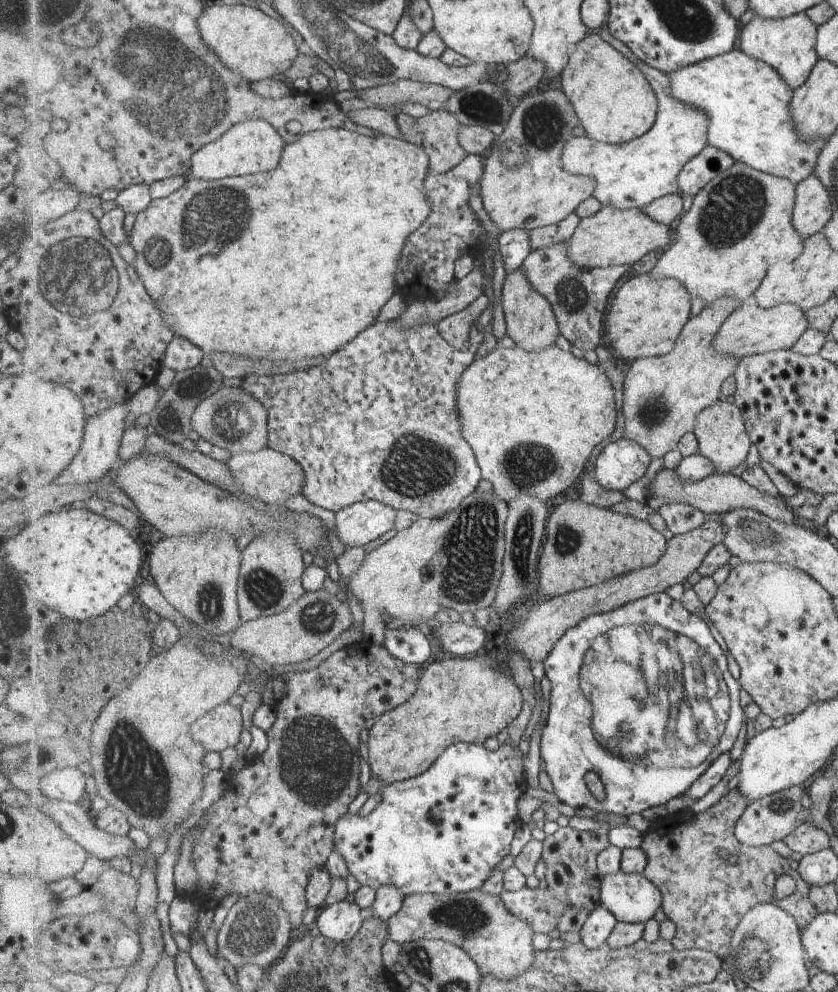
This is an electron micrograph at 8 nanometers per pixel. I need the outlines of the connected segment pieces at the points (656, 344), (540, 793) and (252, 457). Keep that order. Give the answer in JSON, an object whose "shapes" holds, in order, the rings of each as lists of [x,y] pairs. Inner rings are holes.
{"shapes":[[[[647,274],[625,282],[613,297],[607,316],[605,336],[609,338],[610,348],[621,359],[669,354],[691,319],[691,301],[689,290],[673,278],[657,280]]],[[[532,787],[527,788],[524,792],[524,796],[520,798],[518,809],[520,810],[520,818],[526,824],[531,822],[531,816],[537,808],[541,808],[543,804],[547,806],[553,806],[553,808],[559,810],[559,813],[571,818],[575,816],[575,807],[570,804],[564,803],[557,793],[546,792],[543,788]]],[[[270,447],[256,452],[232,455],[227,460],[227,468],[245,495],[258,498],[271,506],[280,505],[295,494],[302,494],[305,487],[303,466],[291,456],[281,454],[281,452]]]]}

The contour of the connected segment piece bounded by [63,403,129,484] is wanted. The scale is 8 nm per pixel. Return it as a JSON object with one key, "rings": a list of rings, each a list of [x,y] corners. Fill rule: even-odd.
{"rings":[[[123,403],[121,406],[113,406],[111,410],[105,410],[103,414],[97,414],[95,418],[87,420],[84,445],[81,446],[80,453],[69,464],[68,469],[64,471],[63,482],[65,484],[81,484],[81,482],[100,480],[109,473],[111,468],[115,468],[120,463],[121,442],[126,432],[125,418],[127,415],[129,415],[129,406]]]}

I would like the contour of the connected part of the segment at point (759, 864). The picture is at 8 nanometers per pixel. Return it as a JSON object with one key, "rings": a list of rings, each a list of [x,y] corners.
{"rings":[[[734,788],[719,800],[715,820],[693,816],[691,820],[673,824],[671,828],[665,830],[663,826],[653,828],[645,836],[641,847],[647,853],[648,865],[643,873],[662,890],[662,908],[666,916],[674,920],[677,925],[675,938],[671,941],[675,949],[708,950],[714,952],[721,960],[727,960],[731,954],[735,930],[743,920],[743,916],[757,905],[779,902],[775,896],[775,882],[777,876],[781,874],[795,874],[795,880],[799,884],[799,890],[795,894],[795,904],[801,906],[803,902],[805,910],[795,910],[795,918],[802,932],[821,913],[810,898],[811,885],[805,882],[798,870],[793,870],[793,867],[789,866],[789,857],[784,858],[781,854],[777,854],[770,845],[752,847],[737,838],[737,823],[751,803],[752,800],[745,793]]]}

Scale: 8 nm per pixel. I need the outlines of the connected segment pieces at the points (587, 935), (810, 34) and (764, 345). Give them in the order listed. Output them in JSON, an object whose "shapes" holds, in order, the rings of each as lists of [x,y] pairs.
{"shapes":[[[[601,906],[591,916],[588,916],[587,922],[580,931],[581,941],[589,949],[598,949],[606,946],[609,936],[616,928],[617,917],[605,907]]],[[[807,13],[781,18],[781,20],[755,16],[742,27],[738,48],[748,56],[767,62],[781,74],[790,89],[797,90],[808,82],[809,76],[820,60],[816,50],[818,31],[818,25],[809,18]]],[[[781,304],[777,308],[763,309],[755,306],[743,306],[721,326],[713,346],[719,354],[745,358],[750,355],[766,354],[772,351],[791,349],[797,340],[809,329],[807,312],[797,304]]]]}

